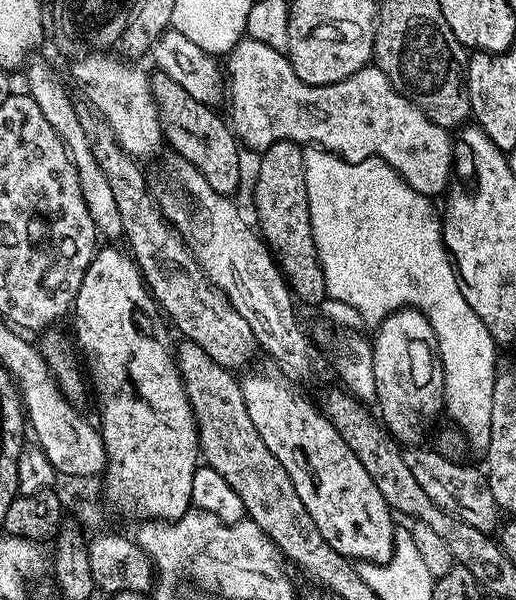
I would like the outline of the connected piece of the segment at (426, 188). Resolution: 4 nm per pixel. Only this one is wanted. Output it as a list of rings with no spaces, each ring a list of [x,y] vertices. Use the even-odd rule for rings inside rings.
[[[242,38],[227,53],[223,72],[227,77],[227,96],[229,92],[227,123],[246,149],[264,150],[275,142],[292,140],[294,144],[316,146],[334,154],[354,152],[357,158],[376,158],[387,162],[416,192],[430,198],[440,197],[450,187],[454,175],[454,141],[449,140],[450,133],[443,126],[431,122],[431,118],[427,118],[427,114],[420,112],[407,98],[400,96],[383,70],[366,66],[339,82],[308,84],[295,74],[287,62],[286,53],[258,40]]]

